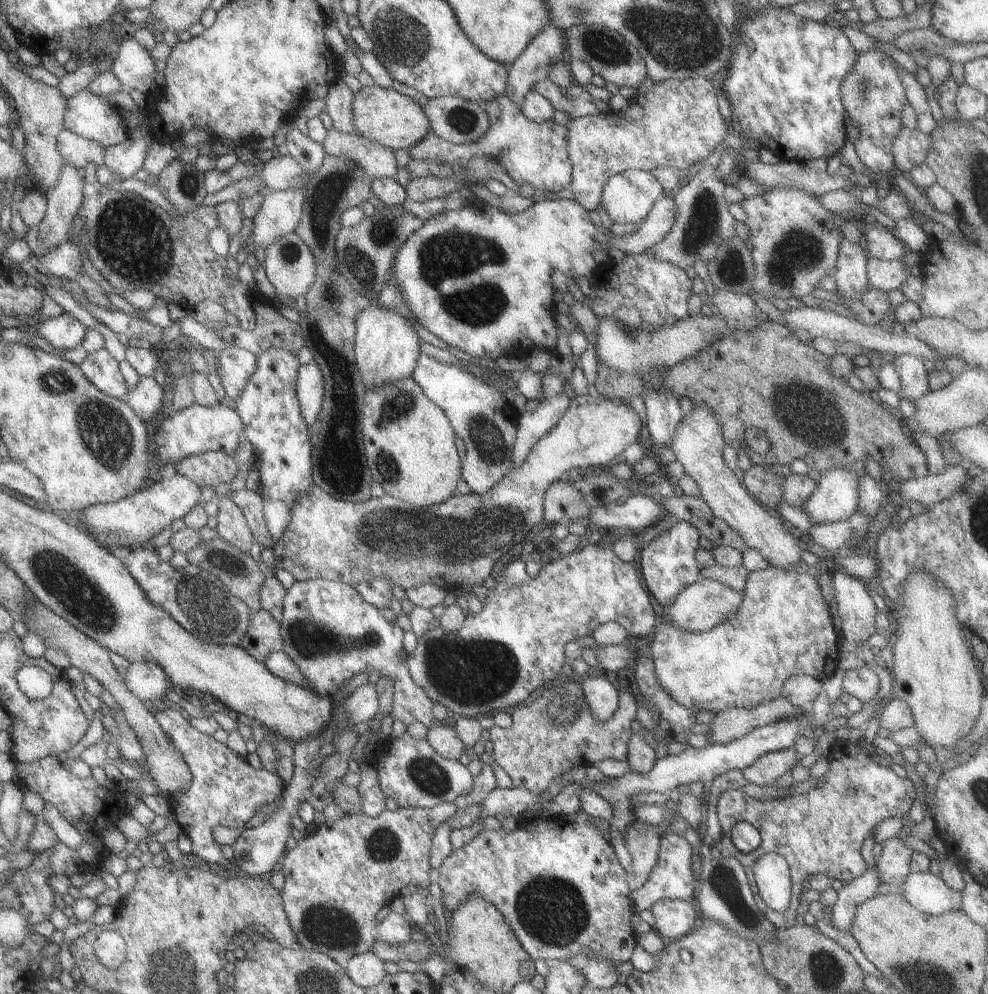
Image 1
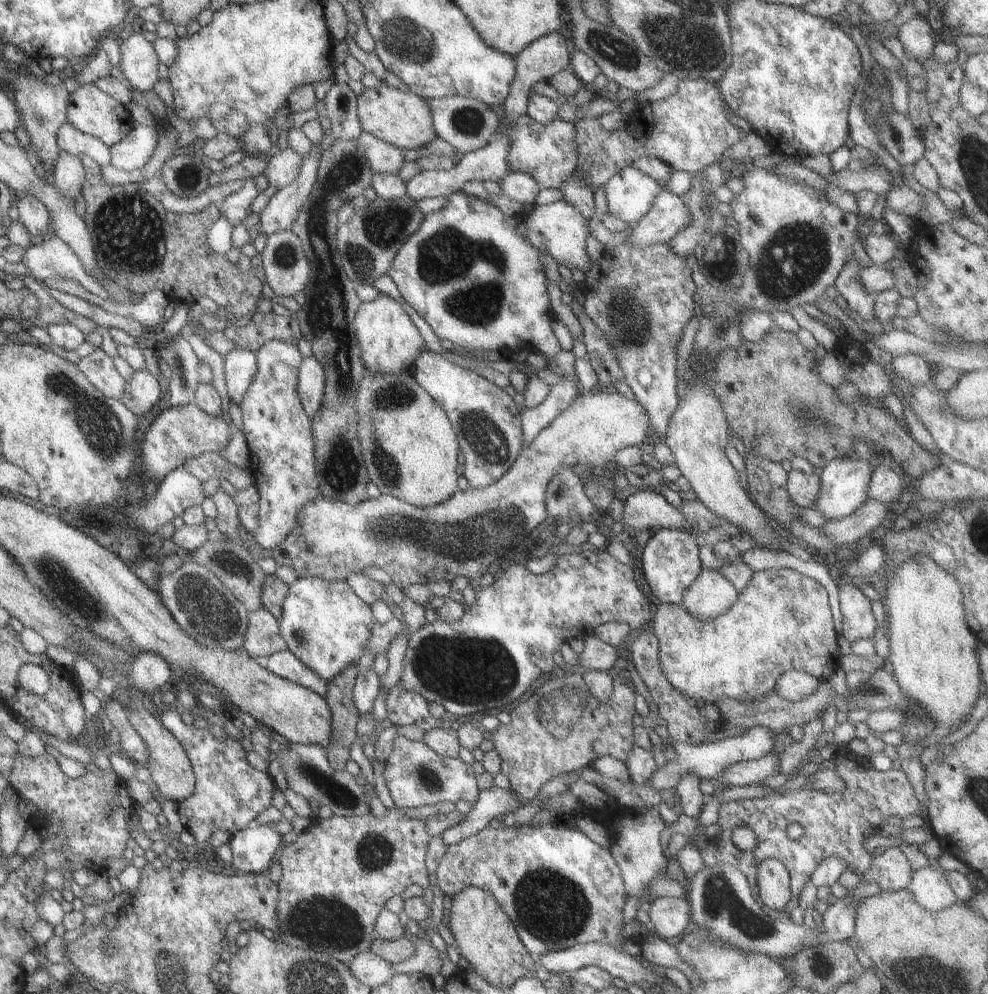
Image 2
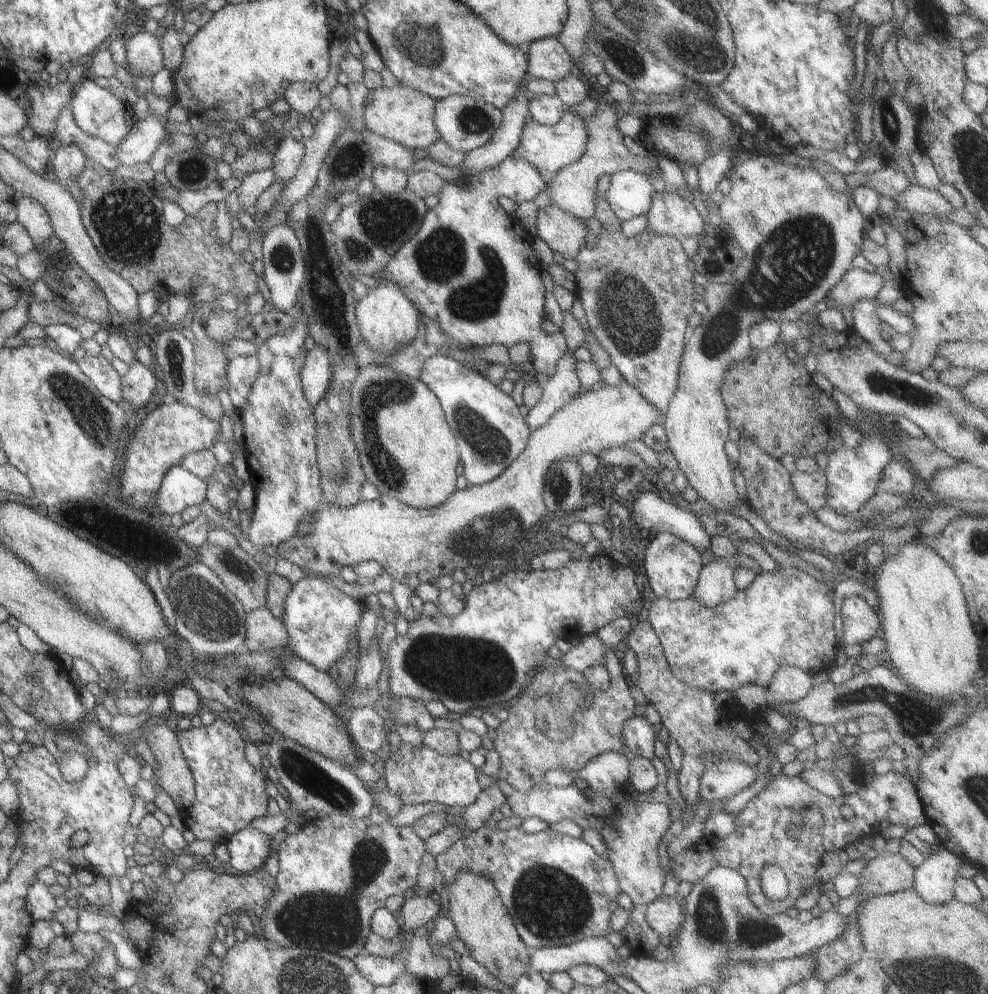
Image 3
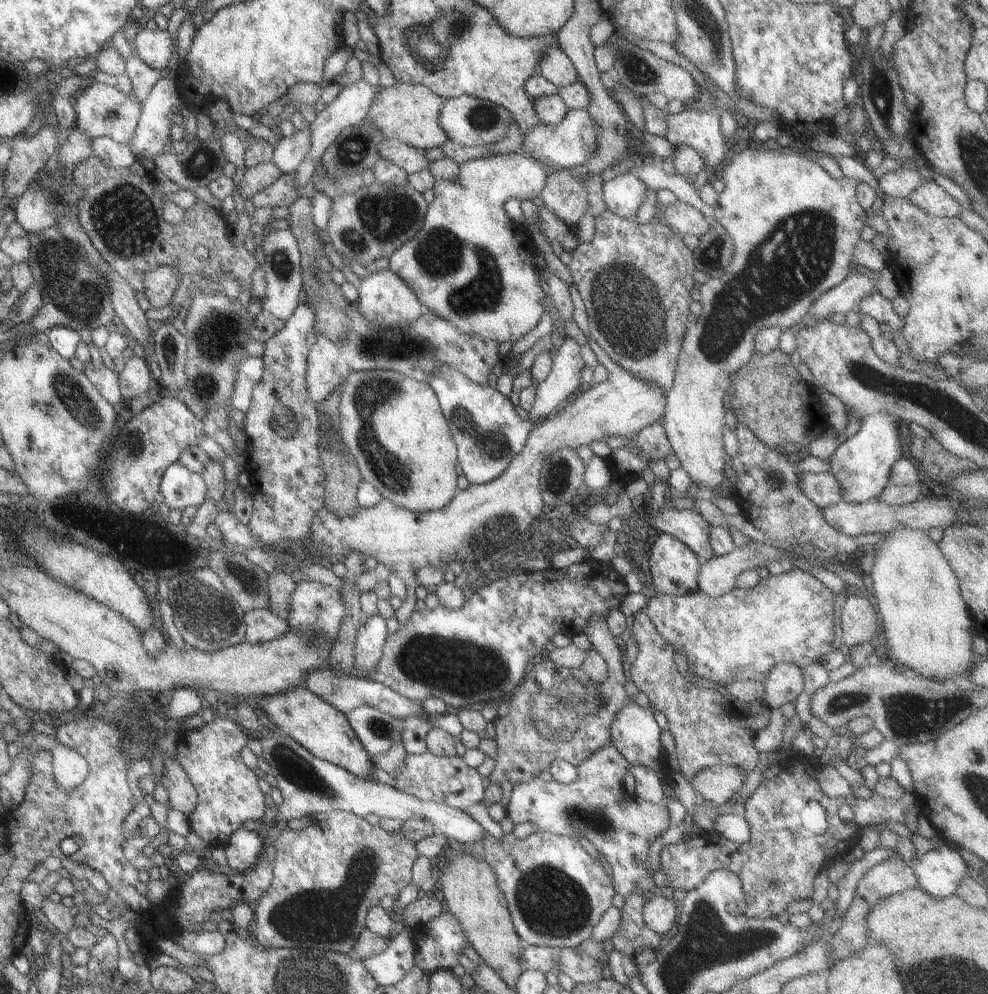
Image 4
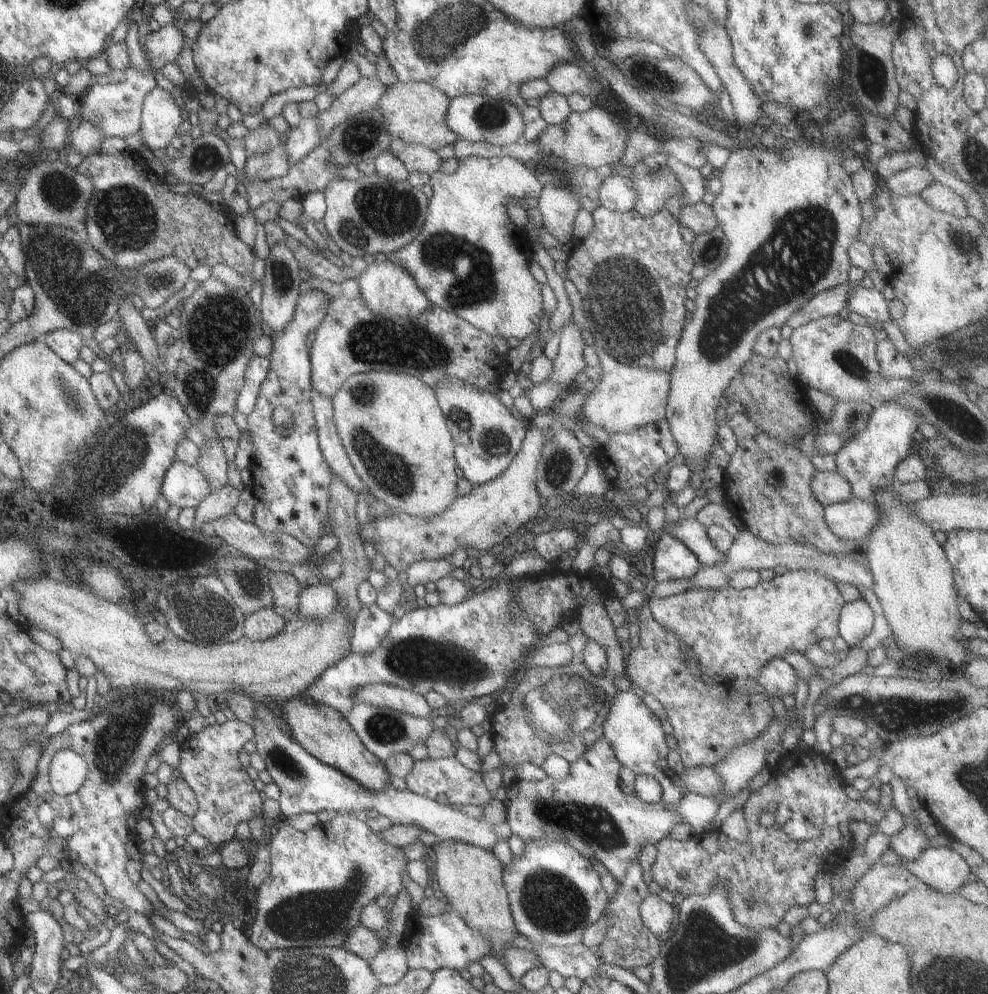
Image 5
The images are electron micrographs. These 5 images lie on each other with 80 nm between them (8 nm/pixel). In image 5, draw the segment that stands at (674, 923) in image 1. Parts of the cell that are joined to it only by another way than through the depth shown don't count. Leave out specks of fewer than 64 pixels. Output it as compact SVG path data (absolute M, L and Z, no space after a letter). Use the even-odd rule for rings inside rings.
M648 894L638 906L638 915L643 926L656 937L667 932L673 923L673 908L657 894Z

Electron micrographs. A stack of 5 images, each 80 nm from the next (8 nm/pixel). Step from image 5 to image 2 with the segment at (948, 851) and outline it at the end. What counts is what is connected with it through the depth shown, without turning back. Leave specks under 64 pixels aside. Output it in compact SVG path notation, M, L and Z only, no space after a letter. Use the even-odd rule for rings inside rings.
M926 867L912 871L905 890L921 908L937 912L953 903L959 902L947 884L945 871L939 868Z

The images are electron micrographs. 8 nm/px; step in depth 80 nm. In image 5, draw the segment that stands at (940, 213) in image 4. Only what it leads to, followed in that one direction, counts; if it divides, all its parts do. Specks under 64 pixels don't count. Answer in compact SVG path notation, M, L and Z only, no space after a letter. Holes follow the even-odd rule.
M935 181L929 183L929 186L920 190L918 194L925 201L925 204L937 209L939 212L956 217L967 215L964 200L958 194L955 194L955 191L950 191L946 186Z

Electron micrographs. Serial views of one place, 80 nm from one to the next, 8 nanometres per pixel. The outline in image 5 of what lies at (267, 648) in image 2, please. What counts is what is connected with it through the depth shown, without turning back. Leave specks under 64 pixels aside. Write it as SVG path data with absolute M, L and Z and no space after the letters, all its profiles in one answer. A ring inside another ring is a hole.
M271 607L262 608L244 615L242 635L252 641L262 641L281 632L285 623Z

